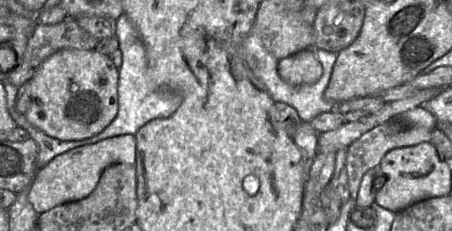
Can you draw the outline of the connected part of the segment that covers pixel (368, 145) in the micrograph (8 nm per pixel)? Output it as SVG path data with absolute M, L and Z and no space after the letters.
M393 119L371 129L351 143L346 148L346 170L350 198L356 198L364 174L368 170L378 167L387 152L396 148L415 146L423 142L429 142L432 131L424 127L406 126L396 119Z

